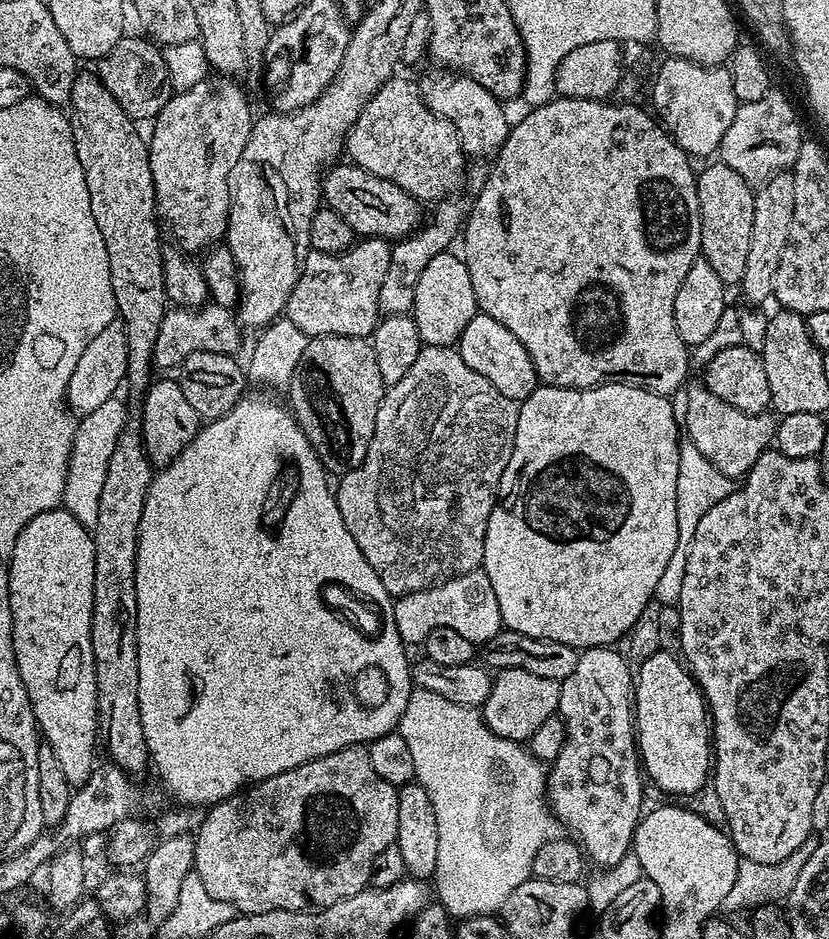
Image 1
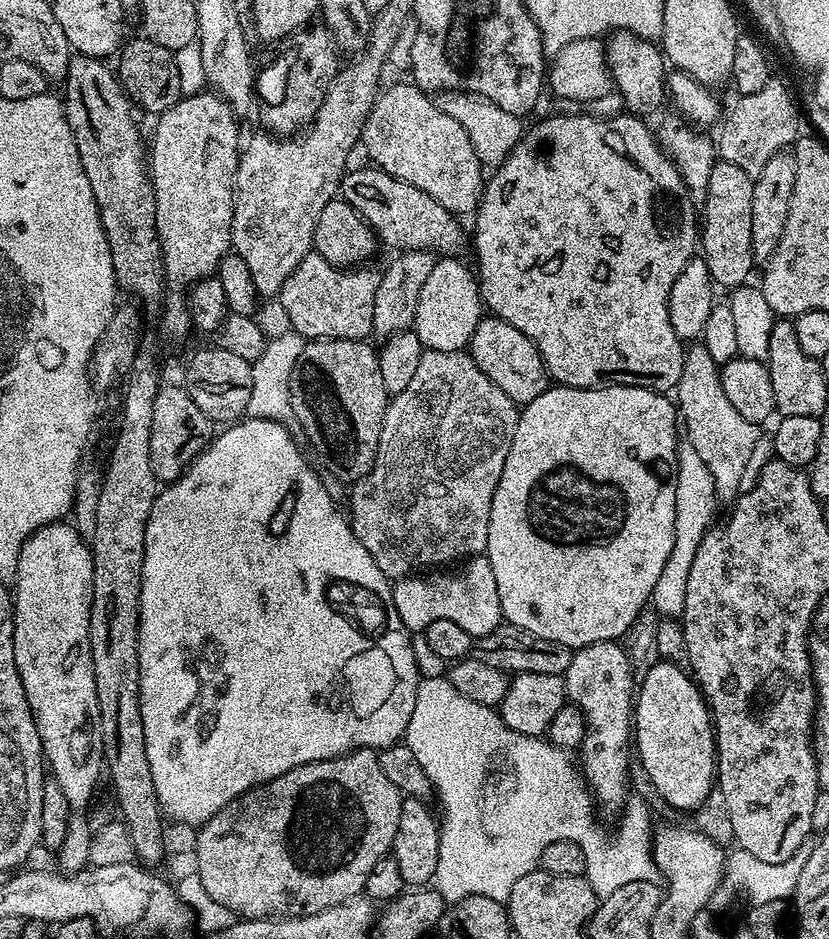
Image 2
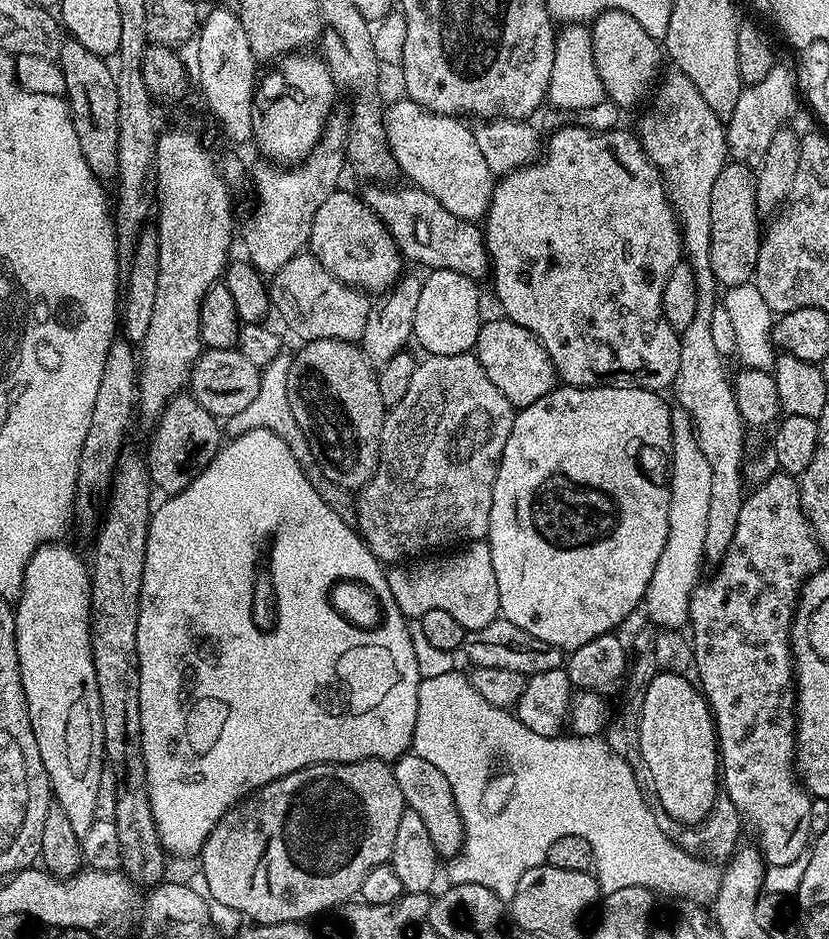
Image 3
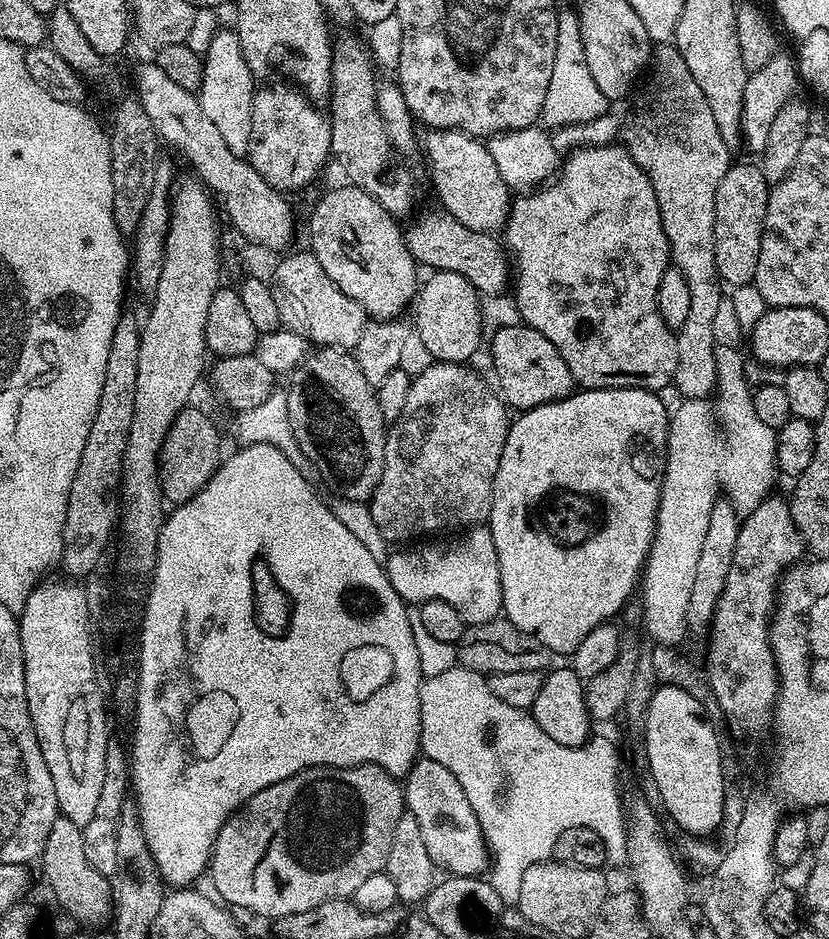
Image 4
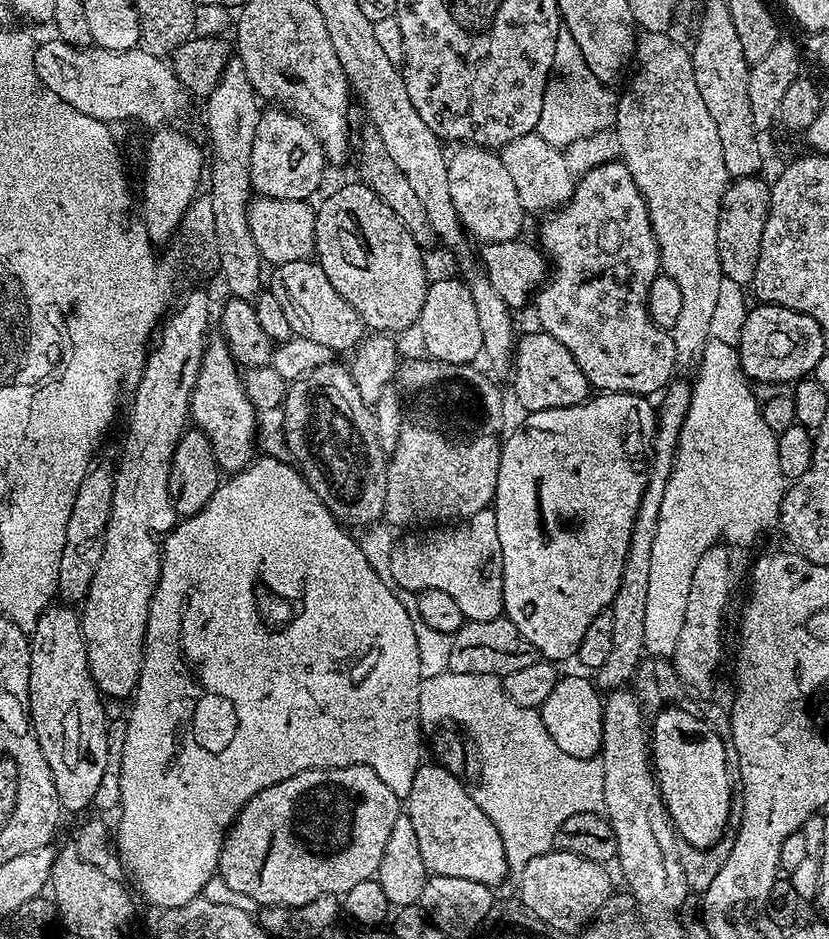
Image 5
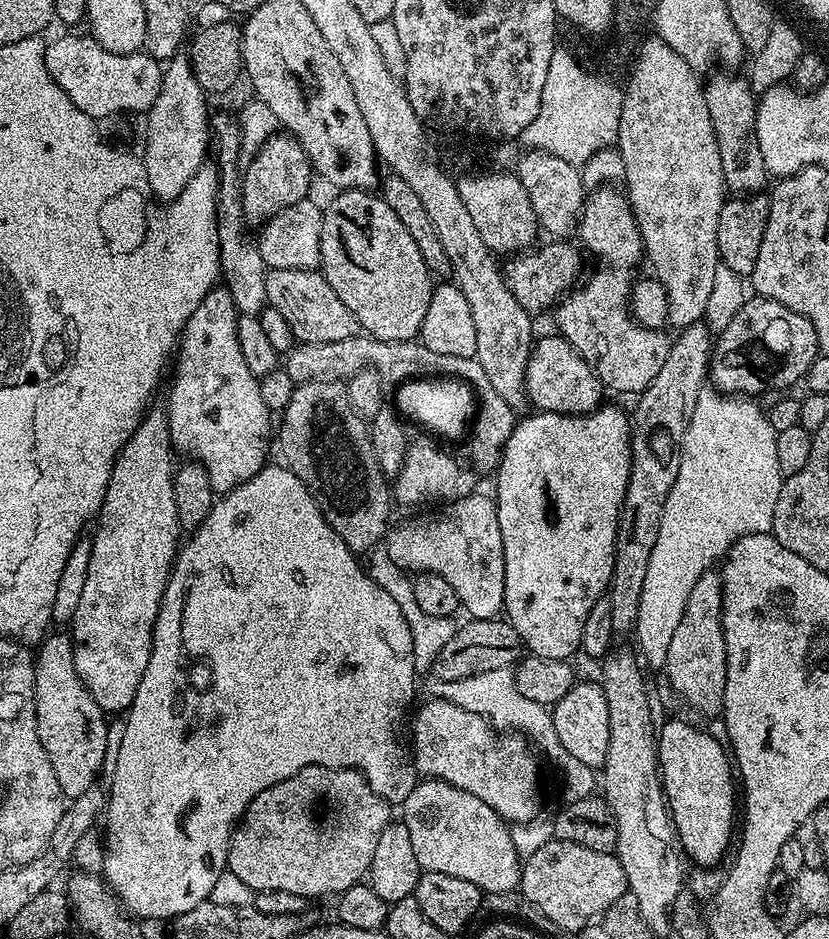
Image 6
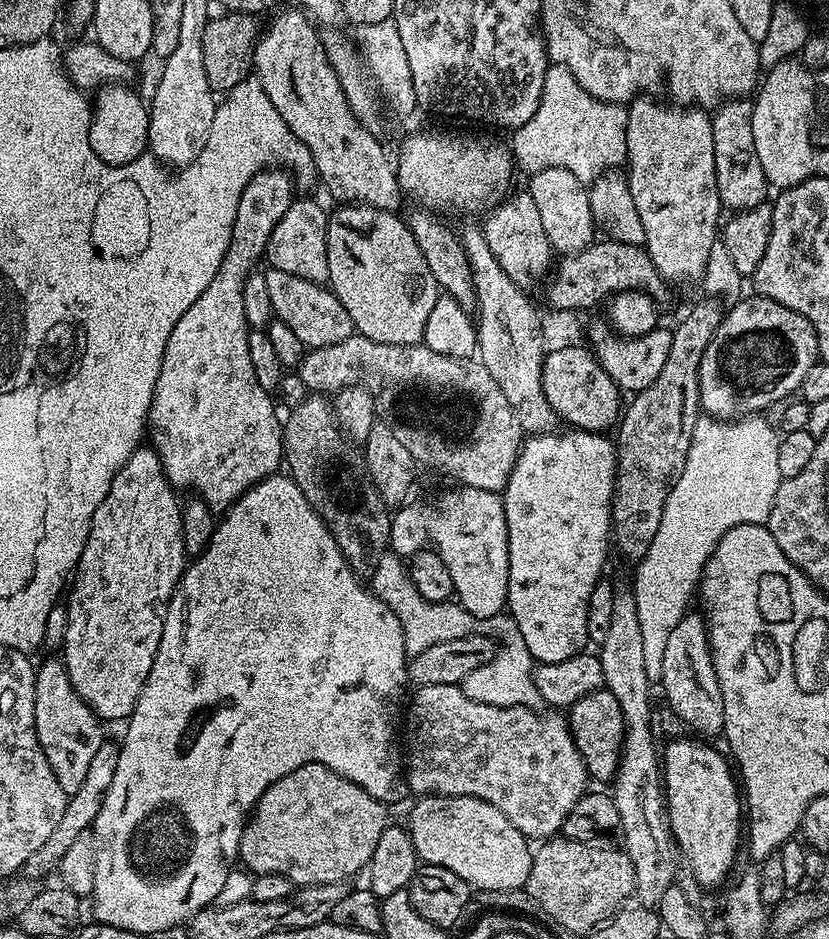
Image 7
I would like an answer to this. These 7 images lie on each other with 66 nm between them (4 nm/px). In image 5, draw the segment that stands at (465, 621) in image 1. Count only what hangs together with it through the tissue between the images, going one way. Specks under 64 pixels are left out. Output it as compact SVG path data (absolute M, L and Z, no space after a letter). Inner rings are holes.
M491 507L478 510L455 526L432 526L427 530L416 530L404 541L397 543L390 554L391 583L399 589L413 594L427 588L442 590L458 602L458 610L462 610L465 621L477 620L486 622L502 615L504 611L504 575L502 574L502 542L498 542L498 522L495 511Z

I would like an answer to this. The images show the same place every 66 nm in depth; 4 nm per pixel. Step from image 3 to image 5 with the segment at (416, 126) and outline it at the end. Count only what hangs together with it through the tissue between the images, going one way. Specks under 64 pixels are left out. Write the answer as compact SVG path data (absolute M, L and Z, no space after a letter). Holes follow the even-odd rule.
M460 146L456 153L448 156L448 178L450 182L450 198L454 202L454 210L458 210L460 223L464 231L473 241L480 240L484 244L515 240L524 228L526 213L518 198L518 190L510 178L502 158L495 151L475 146Z

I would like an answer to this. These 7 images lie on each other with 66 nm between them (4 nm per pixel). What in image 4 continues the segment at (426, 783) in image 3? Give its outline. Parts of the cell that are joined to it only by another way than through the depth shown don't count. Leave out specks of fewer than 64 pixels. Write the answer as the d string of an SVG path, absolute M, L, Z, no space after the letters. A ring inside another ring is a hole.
M422 756L412 765L402 784L407 811L414 814L421 827L421 835L430 860L449 875L477 876L487 869L490 856L478 826L478 818L458 784L457 778L446 766Z

